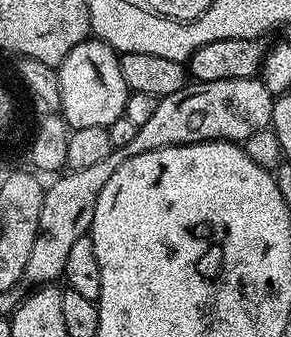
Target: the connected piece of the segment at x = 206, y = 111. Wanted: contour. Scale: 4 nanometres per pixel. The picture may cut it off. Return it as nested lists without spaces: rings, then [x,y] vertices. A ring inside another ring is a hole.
[[[258,77],[247,79],[223,79],[222,81],[203,83],[201,81],[187,84],[183,89],[160,98],[157,101],[154,116],[148,122],[138,125],[133,141],[123,147],[112,147],[109,154],[102,160],[87,168],[65,170],[56,178],[53,185],[48,185],[43,194],[43,206],[39,206],[39,226],[35,234],[35,242],[31,242],[31,258],[27,258],[24,283],[29,286],[49,286],[64,277],[64,266],[67,264],[67,254],[76,239],[86,235],[94,220],[95,206],[98,204],[99,194],[107,184],[108,179],[126,160],[153,149],[169,148],[171,145],[197,144],[205,140],[231,140],[244,142],[256,131],[270,127],[271,110],[273,109],[274,93],[267,90]]]

